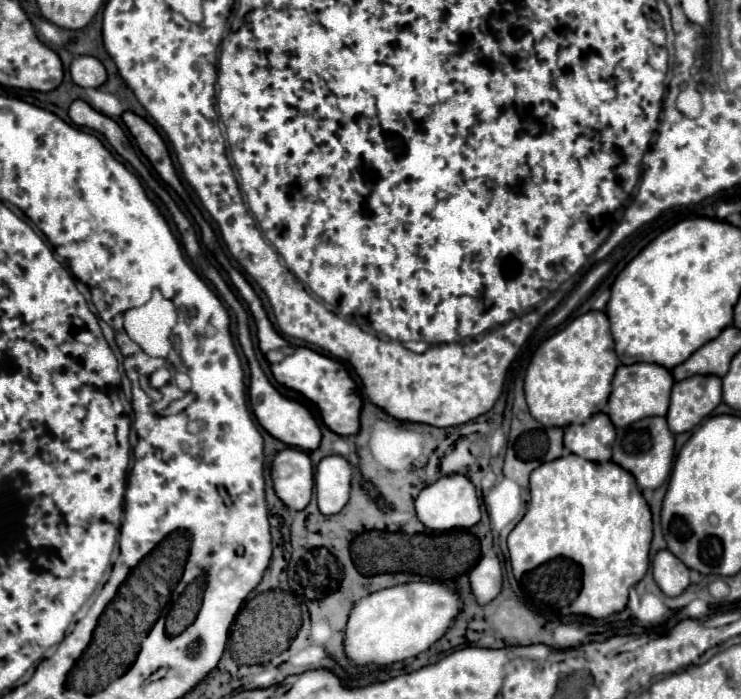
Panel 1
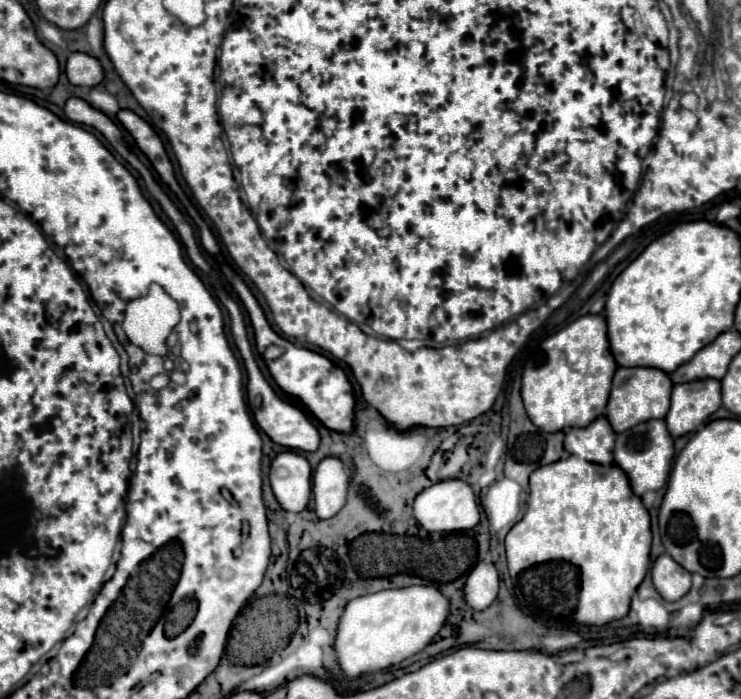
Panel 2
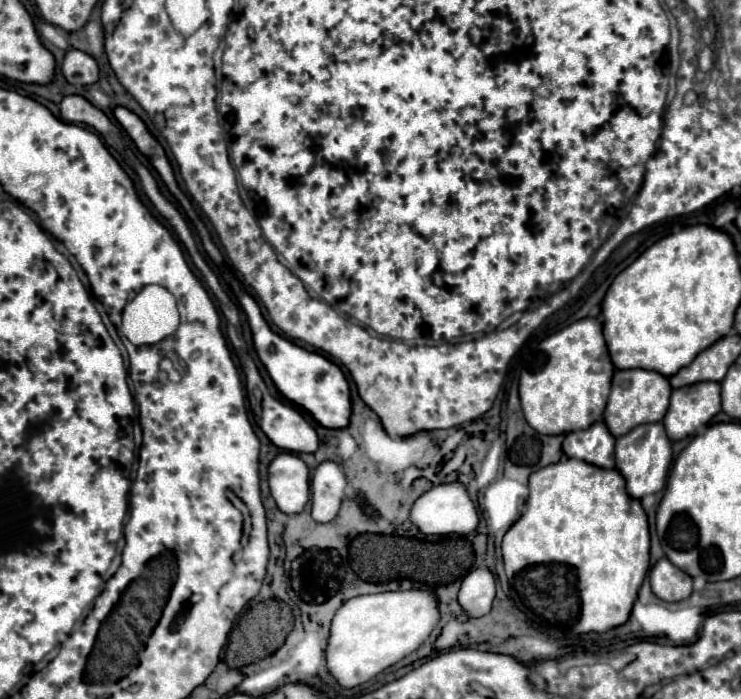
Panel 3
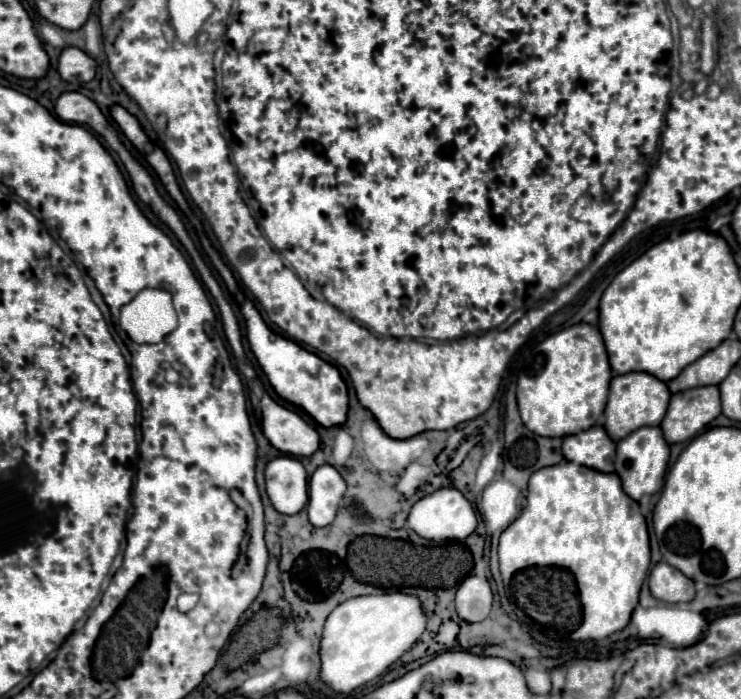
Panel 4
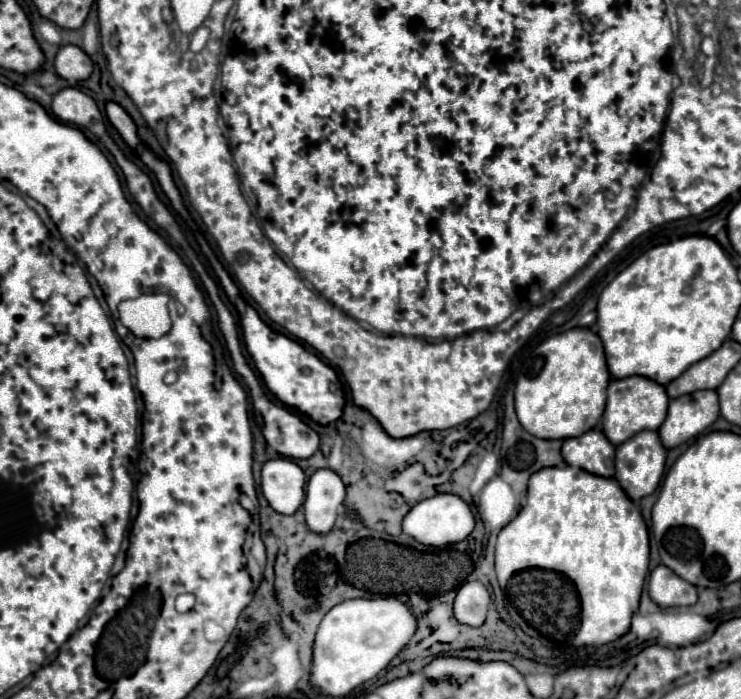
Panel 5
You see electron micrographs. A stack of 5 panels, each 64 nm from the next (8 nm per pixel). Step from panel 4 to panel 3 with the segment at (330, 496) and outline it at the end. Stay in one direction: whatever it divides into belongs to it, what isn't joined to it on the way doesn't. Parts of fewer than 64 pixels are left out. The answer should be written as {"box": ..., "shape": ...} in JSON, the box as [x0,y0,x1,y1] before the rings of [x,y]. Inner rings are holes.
{"box":[310,462,346,524],"shape":[[[322,462],[314,470],[310,490],[312,490],[312,518],[320,524],[334,520],[346,490],[346,476],[342,468],[334,462]]]}

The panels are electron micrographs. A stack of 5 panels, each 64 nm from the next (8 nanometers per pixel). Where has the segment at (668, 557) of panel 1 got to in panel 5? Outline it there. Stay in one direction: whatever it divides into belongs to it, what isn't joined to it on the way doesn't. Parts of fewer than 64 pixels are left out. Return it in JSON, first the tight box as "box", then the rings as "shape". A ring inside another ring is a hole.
{"box":[648,564,696,608],"shape":[[[660,564],[648,582],[648,594],[660,608],[682,608],[696,604],[696,586],[688,584],[680,576],[676,576],[670,568]]]}

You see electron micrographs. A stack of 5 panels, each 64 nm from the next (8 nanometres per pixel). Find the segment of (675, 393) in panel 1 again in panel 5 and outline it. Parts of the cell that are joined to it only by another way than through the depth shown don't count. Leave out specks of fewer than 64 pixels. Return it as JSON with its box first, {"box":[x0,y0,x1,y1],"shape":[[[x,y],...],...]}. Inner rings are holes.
{"box":[660,390,720,448],"shape":[[[698,390],[670,400],[668,416],[660,426],[664,448],[676,448],[698,438],[720,416],[718,396],[714,390]]]}

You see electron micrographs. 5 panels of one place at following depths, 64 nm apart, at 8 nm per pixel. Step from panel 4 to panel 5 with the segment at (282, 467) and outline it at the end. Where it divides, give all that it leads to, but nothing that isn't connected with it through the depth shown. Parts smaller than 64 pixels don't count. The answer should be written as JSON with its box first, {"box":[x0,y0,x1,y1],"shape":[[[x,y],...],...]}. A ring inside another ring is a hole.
{"box":[262,458,306,514],"shape":[[[274,458],[262,466],[262,494],[278,514],[294,514],[304,502],[306,476],[288,458]]]}

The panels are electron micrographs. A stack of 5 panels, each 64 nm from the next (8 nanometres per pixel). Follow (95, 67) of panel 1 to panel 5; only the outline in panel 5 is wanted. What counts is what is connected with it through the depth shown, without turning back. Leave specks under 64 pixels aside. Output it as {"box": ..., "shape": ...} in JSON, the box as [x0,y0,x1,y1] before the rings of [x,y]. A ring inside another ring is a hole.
{"box":[54,44,94,84],"shape":[[[68,44],[58,50],[56,60],[54,60],[54,68],[56,68],[58,76],[68,80],[70,84],[76,84],[80,80],[86,80],[92,74],[94,64],[82,48]]]}

